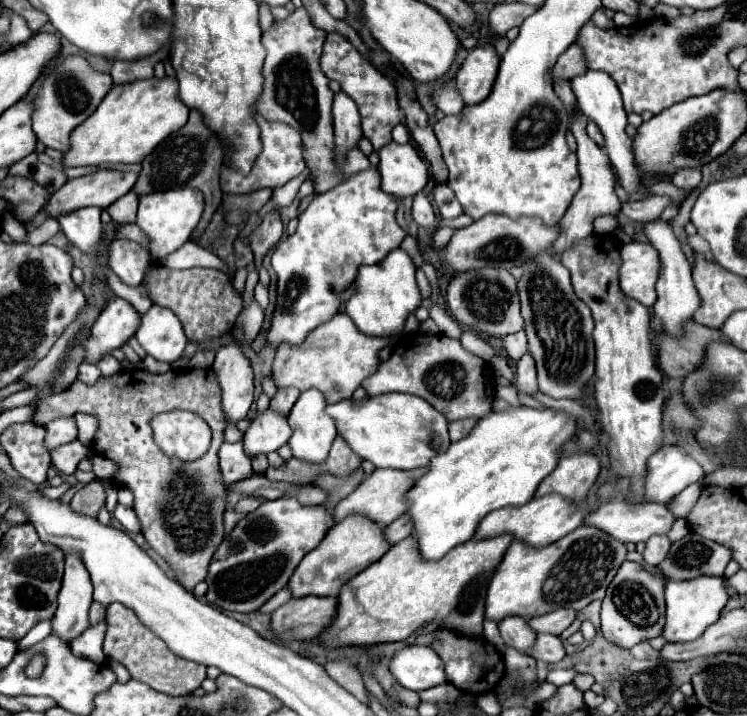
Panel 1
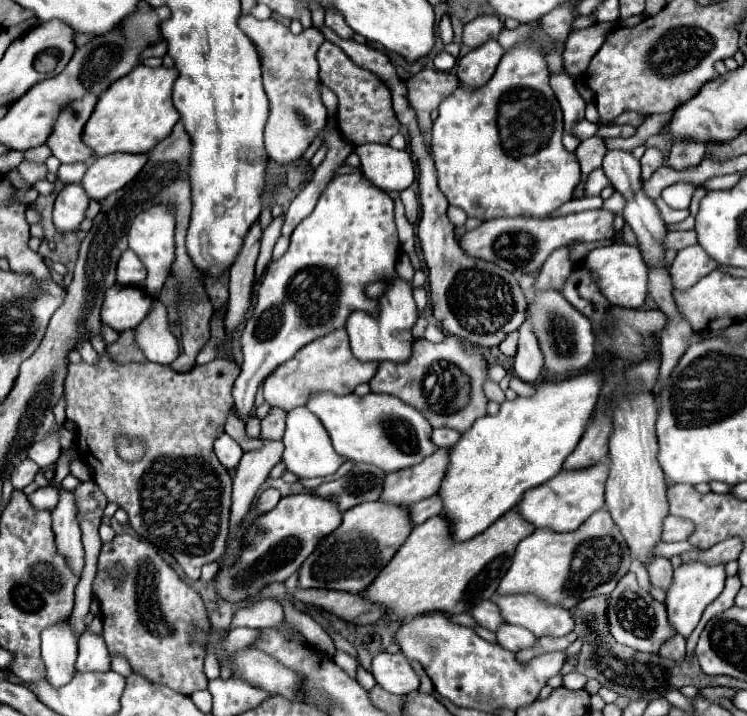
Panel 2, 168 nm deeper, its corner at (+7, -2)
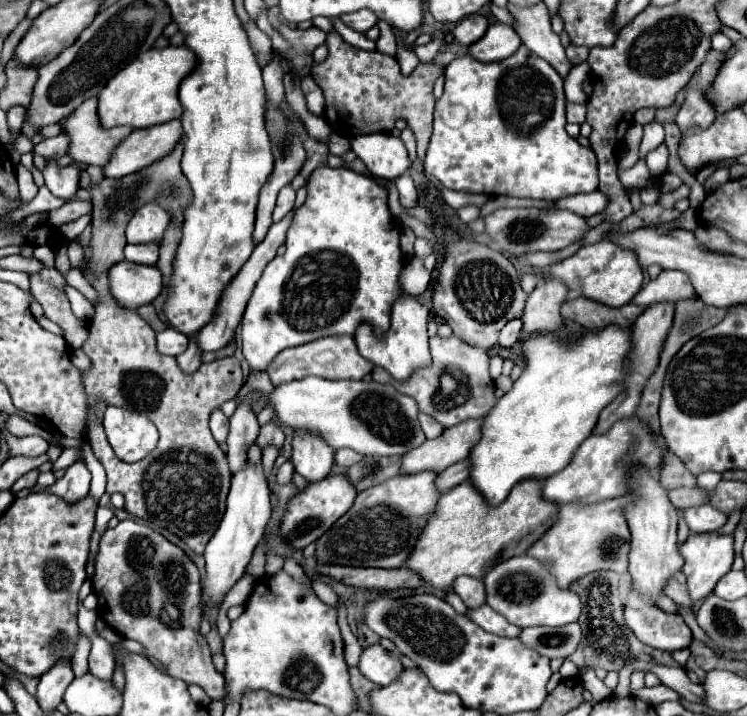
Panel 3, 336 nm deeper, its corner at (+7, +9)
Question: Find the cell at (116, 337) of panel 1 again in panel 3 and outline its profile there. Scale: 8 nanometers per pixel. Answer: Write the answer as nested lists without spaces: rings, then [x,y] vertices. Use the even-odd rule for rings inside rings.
[[[121,261],[113,265],[107,275],[111,295],[125,309],[137,309],[151,303],[163,289],[161,271],[157,267]]]

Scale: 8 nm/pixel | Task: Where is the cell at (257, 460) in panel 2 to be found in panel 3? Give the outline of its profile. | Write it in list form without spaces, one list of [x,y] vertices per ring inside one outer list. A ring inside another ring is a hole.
[[[247,461],[245,469],[241,469],[241,473],[235,473],[231,479],[231,491],[227,497],[225,515],[221,519],[219,529],[205,547],[205,563],[207,563],[207,579],[203,585],[205,599],[213,597],[215,601],[223,601],[225,593],[243,577],[269,517],[271,517],[271,499],[269,499],[267,479],[263,473],[263,463]]]

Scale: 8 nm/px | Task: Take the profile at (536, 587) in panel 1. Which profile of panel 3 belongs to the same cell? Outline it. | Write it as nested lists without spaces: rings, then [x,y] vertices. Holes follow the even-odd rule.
[[[615,497],[593,505],[561,505],[557,513],[557,521],[543,533],[539,541],[535,541],[527,555],[541,561],[549,573],[557,579],[561,589],[567,589],[573,581],[595,573],[595,571],[615,571],[619,575],[627,573],[627,557],[629,557],[629,527],[623,519],[623,507],[629,503],[629,497]]]

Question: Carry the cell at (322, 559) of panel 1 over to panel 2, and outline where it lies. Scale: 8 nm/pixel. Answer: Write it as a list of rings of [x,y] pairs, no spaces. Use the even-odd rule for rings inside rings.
[[[365,502],[349,512],[343,512],[341,526],[317,544],[303,566],[299,568],[301,588],[339,588],[345,592],[363,592],[373,584],[377,574],[397,554],[401,544],[411,534],[409,508],[389,502]]]

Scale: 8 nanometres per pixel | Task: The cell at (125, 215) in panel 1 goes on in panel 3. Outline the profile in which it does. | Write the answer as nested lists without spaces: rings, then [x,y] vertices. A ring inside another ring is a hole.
[[[69,201],[63,207],[59,207],[55,211],[49,211],[49,223],[53,227],[59,227],[59,225],[63,225],[67,221],[73,221],[73,219],[77,219],[81,215],[87,215],[87,213],[91,213],[91,203],[87,203],[87,201]]]

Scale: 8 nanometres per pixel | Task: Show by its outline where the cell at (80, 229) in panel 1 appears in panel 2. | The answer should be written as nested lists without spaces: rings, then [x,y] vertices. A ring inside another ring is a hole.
[[[65,184],[57,192],[53,206],[53,222],[59,232],[77,232],[79,224],[85,218],[85,208],[89,204],[89,196],[85,194],[81,184]]]

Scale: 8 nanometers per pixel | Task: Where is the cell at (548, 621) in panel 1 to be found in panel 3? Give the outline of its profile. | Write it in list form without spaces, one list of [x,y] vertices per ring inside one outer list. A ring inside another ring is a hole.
[[[519,555],[511,557],[499,565],[495,565],[483,579],[487,589],[487,603],[501,613],[507,621],[513,625],[535,627],[535,625],[547,625],[547,627],[563,627],[567,623],[573,623],[581,615],[581,601],[575,593],[569,589],[559,589],[553,575],[533,557]]]

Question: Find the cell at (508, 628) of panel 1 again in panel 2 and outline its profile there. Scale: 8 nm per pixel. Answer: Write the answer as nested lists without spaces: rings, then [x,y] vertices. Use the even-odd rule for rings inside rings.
[[[481,600],[481,604],[475,604],[471,610],[471,616],[479,626],[489,628],[493,632],[499,628],[499,624],[503,624],[501,614],[497,612],[497,604],[491,600]]]

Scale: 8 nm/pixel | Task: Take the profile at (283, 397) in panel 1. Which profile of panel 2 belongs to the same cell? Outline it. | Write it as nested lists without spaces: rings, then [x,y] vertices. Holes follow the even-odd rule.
[[[271,408],[269,416],[261,420],[261,438],[263,440],[281,440],[285,432],[285,410]]]

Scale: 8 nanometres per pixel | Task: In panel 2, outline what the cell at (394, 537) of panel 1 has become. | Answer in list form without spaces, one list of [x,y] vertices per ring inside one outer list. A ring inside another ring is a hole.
[[[433,494],[433,496],[425,498],[425,500],[419,500],[417,504],[411,506],[411,520],[413,520],[413,524],[415,526],[423,524],[427,518],[441,514],[441,506],[443,506],[443,502],[441,502],[439,494]]]

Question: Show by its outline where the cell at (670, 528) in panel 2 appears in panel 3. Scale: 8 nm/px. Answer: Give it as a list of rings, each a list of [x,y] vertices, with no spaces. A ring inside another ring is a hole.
[[[701,505],[697,509],[689,507],[683,511],[683,517],[691,533],[709,533],[719,529],[727,521],[727,517],[721,511],[713,509],[711,505]]]

